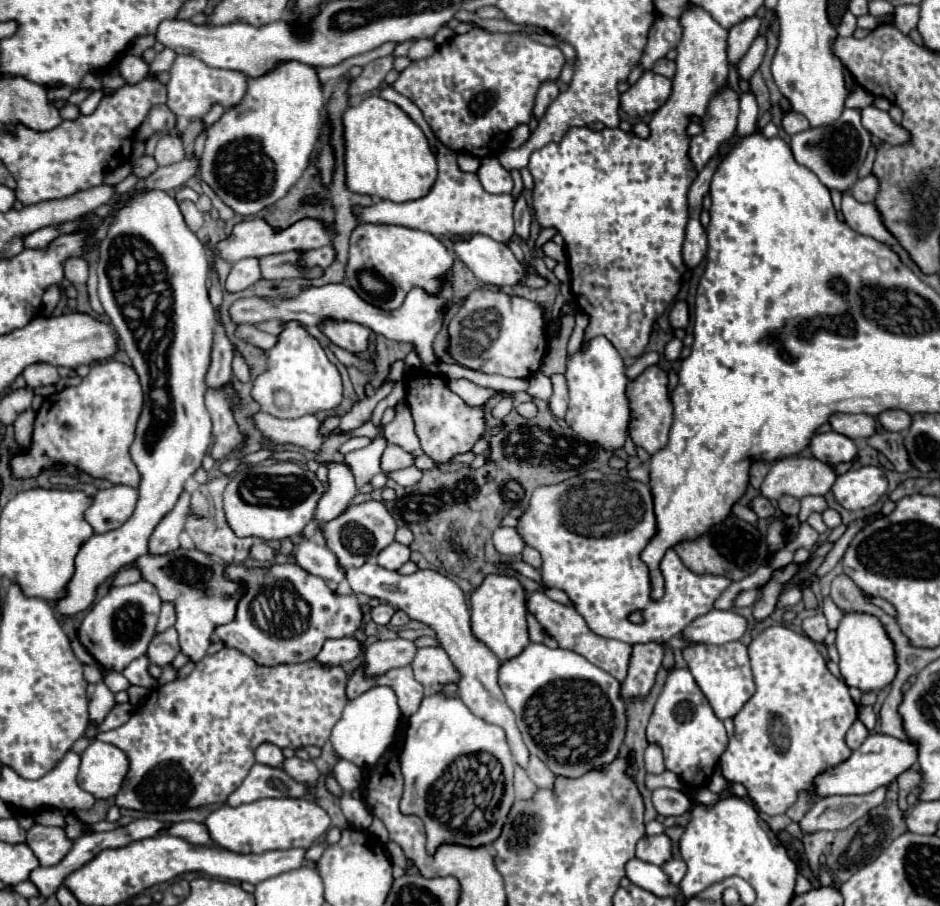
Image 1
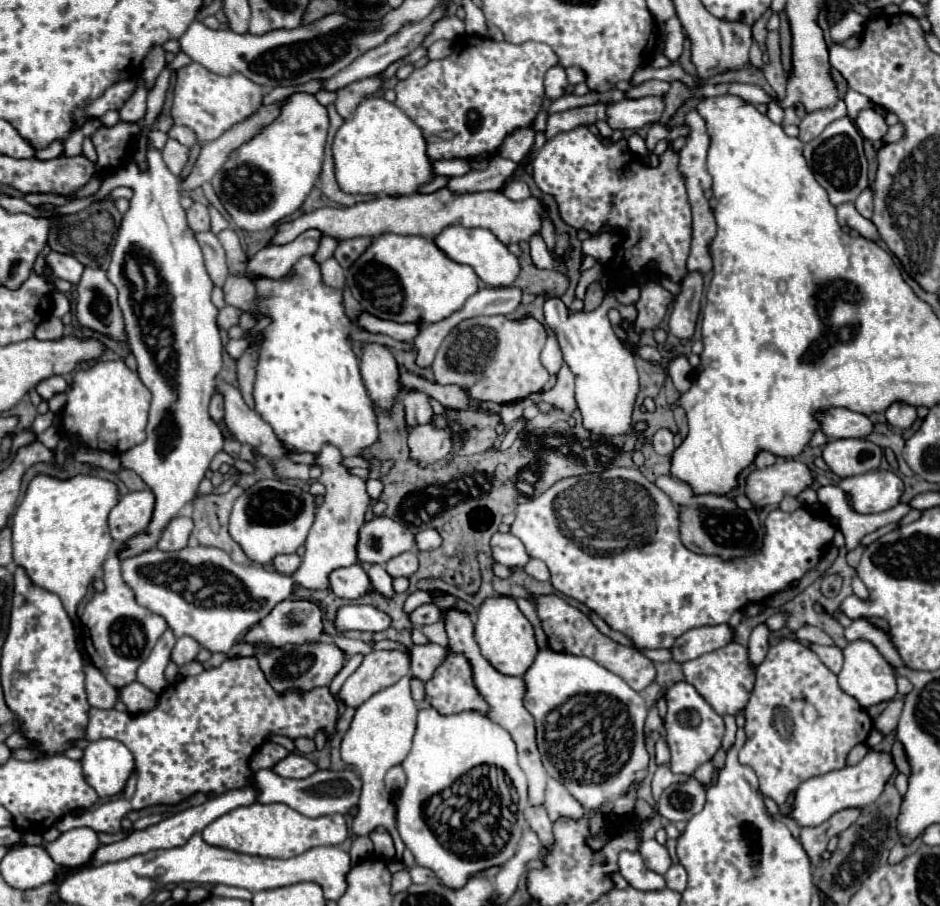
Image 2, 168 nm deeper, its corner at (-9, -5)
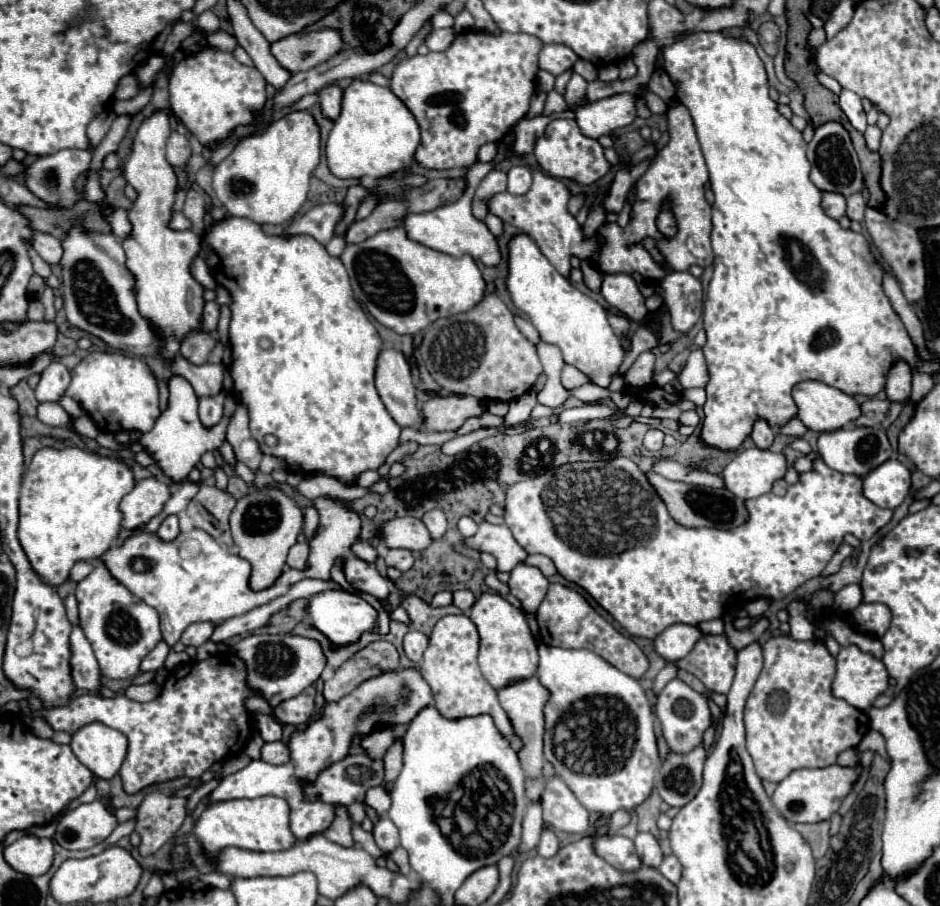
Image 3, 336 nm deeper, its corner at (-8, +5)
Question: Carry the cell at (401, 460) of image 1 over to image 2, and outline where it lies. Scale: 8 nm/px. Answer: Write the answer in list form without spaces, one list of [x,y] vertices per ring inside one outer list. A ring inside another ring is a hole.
[[[432,422],[414,426],[408,438],[410,454],[416,458],[422,466],[434,464],[450,454],[452,450],[452,432],[450,426],[438,428]]]

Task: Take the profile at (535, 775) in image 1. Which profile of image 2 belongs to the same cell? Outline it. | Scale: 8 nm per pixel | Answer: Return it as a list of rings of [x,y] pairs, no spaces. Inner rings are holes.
[[[554,778],[548,780],[548,788],[546,788],[546,812],[548,818],[552,822],[556,822],[558,818],[570,818],[570,820],[578,820],[584,816],[584,808],[580,806],[578,800],[572,798],[572,794]]]

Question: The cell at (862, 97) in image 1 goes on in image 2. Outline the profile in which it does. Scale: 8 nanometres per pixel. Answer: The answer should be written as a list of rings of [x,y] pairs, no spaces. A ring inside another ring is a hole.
[[[842,100],[836,102],[836,106],[826,108],[826,110],[818,110],[818,112],[807,113],[799,124],[798,138],[802,142],[810,142],[814,140],[830,122],[834,122],[836,118],[846,116],[846,104]]]

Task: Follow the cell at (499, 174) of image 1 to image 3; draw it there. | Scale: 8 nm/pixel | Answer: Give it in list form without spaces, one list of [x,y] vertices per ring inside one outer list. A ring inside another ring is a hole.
[[[513,166],[513,168],[507,172],[507,176],[509,176],[507,192],[521,196],[521,194],[525,194],[525,192],[531,188],[531,178],[533,178],[533,176],[531,176],[531,172],[529,172],[525,166]]]

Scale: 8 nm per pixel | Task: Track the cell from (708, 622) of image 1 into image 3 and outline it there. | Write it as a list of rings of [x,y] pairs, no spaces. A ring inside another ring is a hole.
[[[673,624],[655,638],[655,652],[667,662],[675,662],[679,658],[685,658],[693,650],[697,640],[701,640],[701,636],[703,632],[697,626]]]

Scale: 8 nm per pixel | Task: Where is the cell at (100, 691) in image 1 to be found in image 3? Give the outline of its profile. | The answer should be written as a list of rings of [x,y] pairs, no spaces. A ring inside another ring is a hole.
[[[79,626],[71,632],[71,672],[77,688],[97,692],[101,688],[101,670],[93,648]]]

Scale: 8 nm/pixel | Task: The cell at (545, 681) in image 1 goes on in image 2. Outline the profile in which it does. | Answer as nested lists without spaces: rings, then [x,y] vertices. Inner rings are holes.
[[[540,650],[534,664],[524,674],[526,680],[526,708],[536,718],[536,740],[542,754],[546,772],[562,782],[566,790],[588,810],[596,812],[616,798],[630,792],[630,786],[640,786],[648,772],[650,754],[646,750],[644,738],[644,720],[646,720],[646,702],[632,690],[620,676],[612,674],[604,666],[596,664],[584,656],[572,656],[552,650]]]

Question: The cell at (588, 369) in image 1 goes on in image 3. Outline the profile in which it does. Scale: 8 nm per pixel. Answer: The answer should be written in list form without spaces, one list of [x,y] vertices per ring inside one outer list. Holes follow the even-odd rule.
[[[525,234],[515,236],[509,244],[507,288],[513,304],[525,312],[531,324],[539,330],[541,340],[559,346],[565,364],[581,370],[593,384],[609,388],[625,358],[625,348],[607,320],[607,310],[597,300],[571,286]]]

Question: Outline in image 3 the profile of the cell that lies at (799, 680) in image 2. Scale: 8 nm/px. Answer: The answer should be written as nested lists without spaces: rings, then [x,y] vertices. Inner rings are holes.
[[[775,636],[765,642],[763,658],[763,670],[745,706],[747,750],[755,762],[755,770],[761,780],[781,782],[785,776],[789,776],[789,772],[799,768],[831,766],[837,762],[837,756],[843,750],[855,748],[861,738],[869,732],[869,716],[863,710],[833,696],[831,684],[835,678],[835,658],[829,654],[823,642],[799,642],[791,636]]]

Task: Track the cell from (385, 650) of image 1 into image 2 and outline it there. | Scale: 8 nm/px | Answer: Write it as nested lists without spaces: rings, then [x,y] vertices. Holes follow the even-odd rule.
[[[372,650],[338,690],[336,698],[352,708],[410,674],[410,656],[400,650]]]

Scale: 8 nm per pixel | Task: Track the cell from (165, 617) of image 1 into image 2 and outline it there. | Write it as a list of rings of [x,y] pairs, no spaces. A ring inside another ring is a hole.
[[[168,628],[168,630],[160,636],[160,640],[158,640],[158,644],[154,646],[152,654],[148,656],[148,660],[138,668],[138,678],[136,678],[136,680],[138,680],[140,684],[144,684],[146,688],[150,688],[152,692],[156,692],[156,694],[164,692],[166,686],[168,686],[168,682],[164,680],[164,668],[166,668],[166,664],[170,662],[170,652],[172,652],[172,648],[174,648],[174,642],[176,642],[176,636],[174,636],[172,630]]]

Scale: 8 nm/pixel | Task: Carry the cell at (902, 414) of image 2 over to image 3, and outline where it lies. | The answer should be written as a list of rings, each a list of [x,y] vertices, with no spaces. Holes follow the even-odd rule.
[[[905,362],[893,364],[893,368],[887,374],[885,384],[887,400],[891,402],[907,402],[911,396],[911,368]]]

